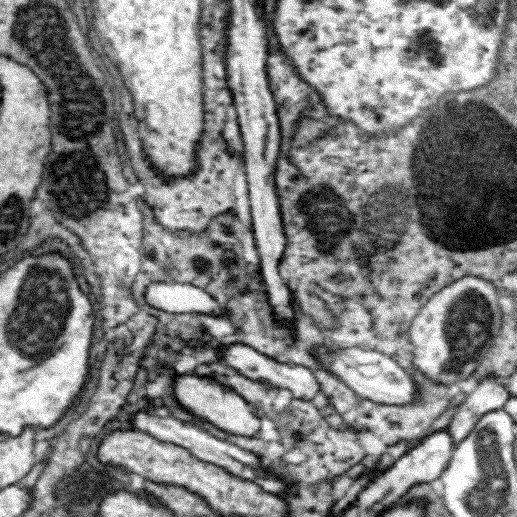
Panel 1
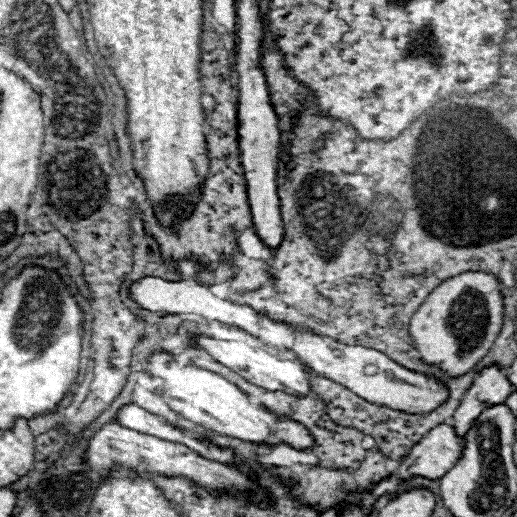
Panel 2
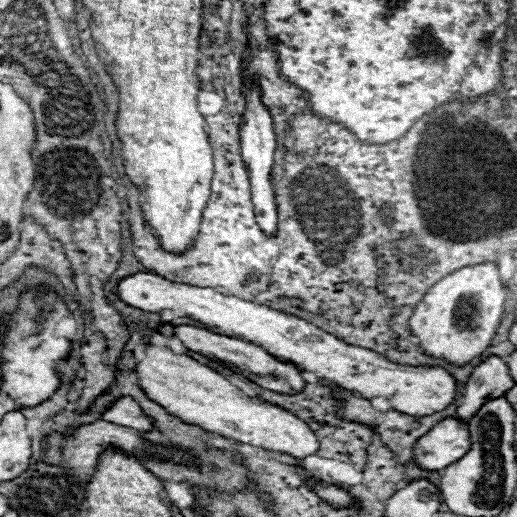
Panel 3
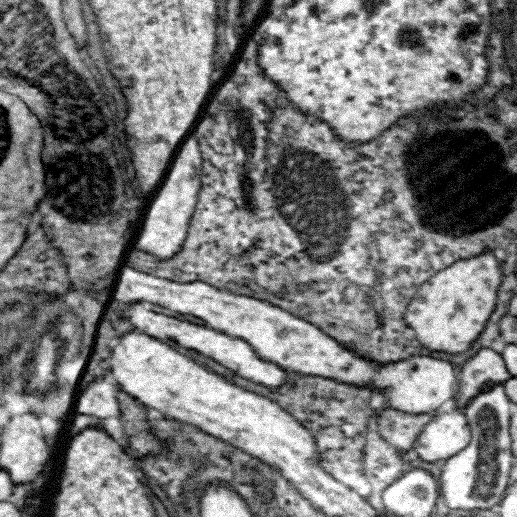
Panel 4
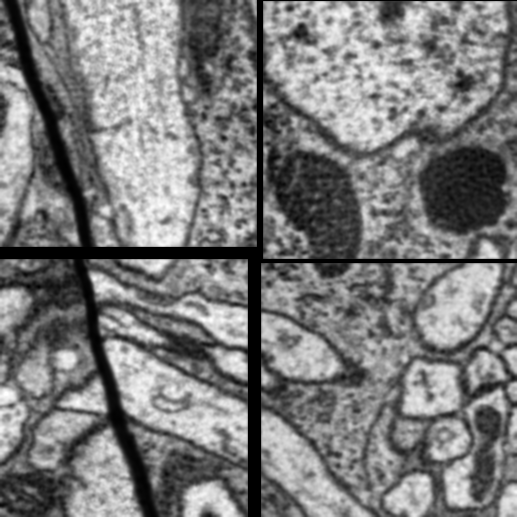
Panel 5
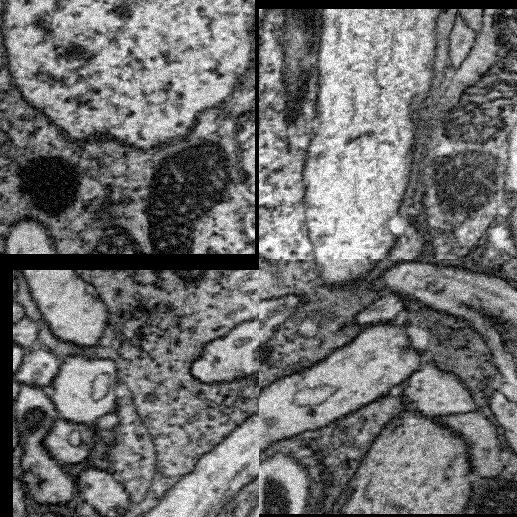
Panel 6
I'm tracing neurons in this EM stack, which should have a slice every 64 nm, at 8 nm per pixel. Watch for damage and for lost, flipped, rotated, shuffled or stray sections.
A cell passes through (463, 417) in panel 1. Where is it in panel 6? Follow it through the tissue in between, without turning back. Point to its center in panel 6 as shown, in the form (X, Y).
(38, 369)

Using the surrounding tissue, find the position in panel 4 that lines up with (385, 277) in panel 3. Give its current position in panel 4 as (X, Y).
(375, 273)

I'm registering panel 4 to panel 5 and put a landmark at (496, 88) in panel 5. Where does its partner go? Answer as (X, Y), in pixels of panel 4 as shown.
(480, 80)

